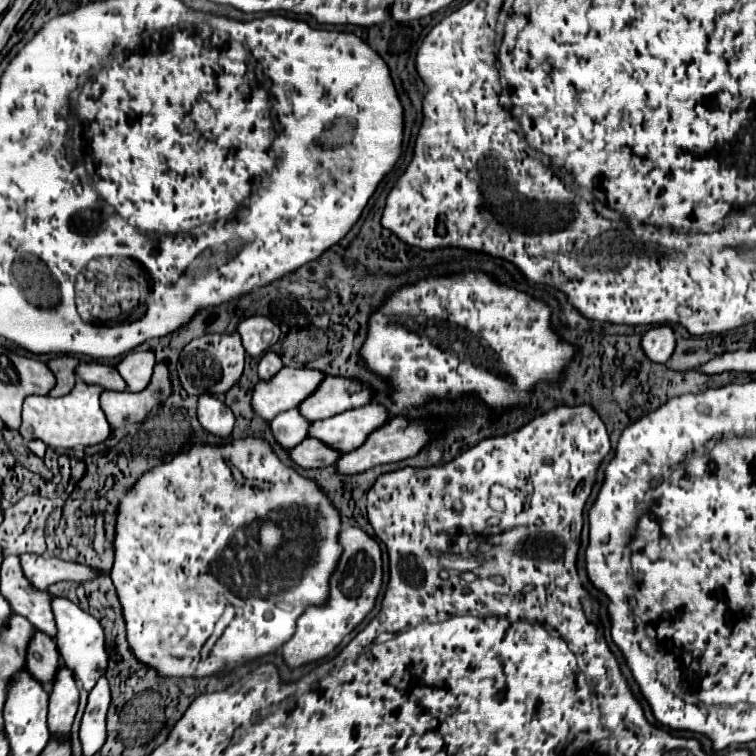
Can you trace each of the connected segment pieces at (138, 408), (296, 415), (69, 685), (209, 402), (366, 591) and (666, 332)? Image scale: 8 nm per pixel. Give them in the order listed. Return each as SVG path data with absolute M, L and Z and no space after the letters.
M156 364L152 382L142 392L112 392L104 390L100 396L100 406L106 414L106 420L112 428L120 428L126 424L136 424L146 418L146 414L162 402L162 398L170 396L170 378L166 364Z
M298 408L288 410L278 414L272 422L272 432L274 438L284 446L284 448L294 448L296 444L300 444L310 430L310 420L306 420Z
M64 666L58 670L52 692L50 692L50 712L48 712L48 730L60 740L70 740L72 722L78 710L78 686L74 676Z
M202 394L198 398L198 420L208 432L216 436L228 436L234 428L232 410L224 404L222 398L212 394Z
M344 528L340 532L344 554L338 570L330 580L330 600L322 608L310 608L298 618L296 634L286 646L282 646L282 658L286 666L300 668L318 660L328 658L340 642L352 634L362 620L372 612L376 598L382 588L382 550L380 544L360 528Z
M654 326L646 330L640 338L640 348L648 360L664 364L676 346L676 336L670 326Z

